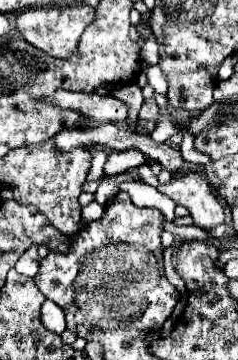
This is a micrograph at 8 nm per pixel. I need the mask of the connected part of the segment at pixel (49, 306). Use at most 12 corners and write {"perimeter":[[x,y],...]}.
{"perimeter":[[45,301],[41,323],[61,335],[65,331],[65,313],[53,301]]}

